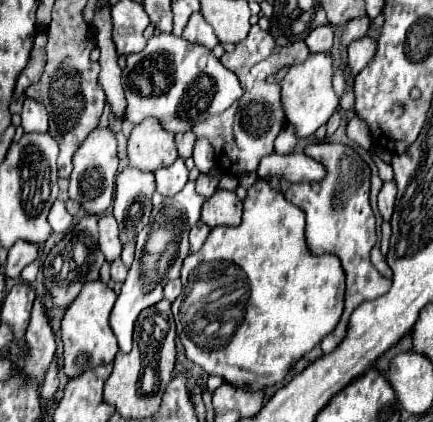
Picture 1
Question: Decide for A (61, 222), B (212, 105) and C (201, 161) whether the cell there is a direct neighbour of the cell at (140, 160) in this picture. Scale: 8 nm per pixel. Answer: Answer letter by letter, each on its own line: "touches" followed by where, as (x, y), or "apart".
A: apart
B: touches (157, 123)
C: apart

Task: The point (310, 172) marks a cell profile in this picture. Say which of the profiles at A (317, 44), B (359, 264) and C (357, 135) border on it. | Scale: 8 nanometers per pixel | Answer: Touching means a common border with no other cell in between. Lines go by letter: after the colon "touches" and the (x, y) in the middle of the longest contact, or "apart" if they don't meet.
A: apart
B: touches (320, 164)
C: apart

